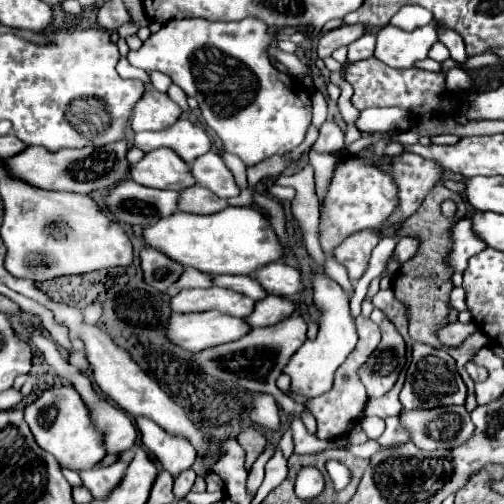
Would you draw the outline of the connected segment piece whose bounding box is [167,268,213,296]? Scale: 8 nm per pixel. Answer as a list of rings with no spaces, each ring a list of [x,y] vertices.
[[[185,268],[185,276],[181,276],[181,280],[177,280],[177,284],[173,284],[173,288],[169,288],[169,296],[179,294],[185,288],[209,288],[213,286],[213,276],[205,274],[197,268]]]

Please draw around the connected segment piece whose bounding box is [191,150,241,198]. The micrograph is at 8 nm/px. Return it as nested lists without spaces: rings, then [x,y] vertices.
[[[213,150],[199,156],[191,164],[191,168],[193,168],[191,172],[193,172],[197,184],[209,188],[219,198],[231,198],[231,196],[237,196],[241,192],[233,174],[229,172],[229,168],[225,168],[221,156]]]

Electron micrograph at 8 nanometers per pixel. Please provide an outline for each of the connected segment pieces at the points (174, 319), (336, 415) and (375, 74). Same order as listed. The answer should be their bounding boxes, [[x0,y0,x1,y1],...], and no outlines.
[[169,310,251,352],[313,316,381,440],[343,58,445,114]]

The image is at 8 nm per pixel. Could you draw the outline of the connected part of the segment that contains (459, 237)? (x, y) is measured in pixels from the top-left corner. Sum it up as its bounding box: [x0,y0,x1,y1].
[449,218,487,272]

